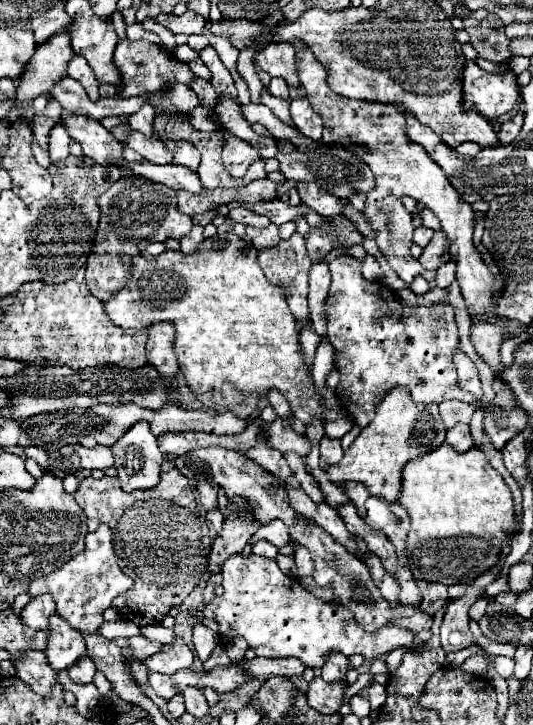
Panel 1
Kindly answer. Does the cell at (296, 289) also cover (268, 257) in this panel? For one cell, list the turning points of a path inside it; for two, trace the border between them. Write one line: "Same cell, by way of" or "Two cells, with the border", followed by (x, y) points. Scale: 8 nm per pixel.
Same cell, by way of (284, 275)

